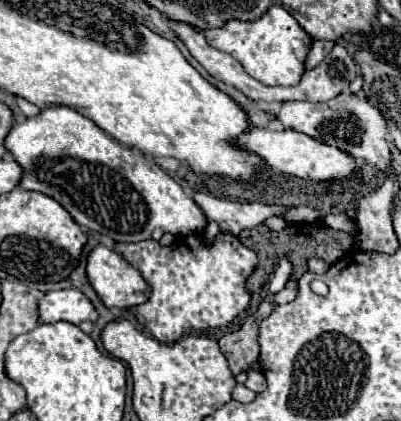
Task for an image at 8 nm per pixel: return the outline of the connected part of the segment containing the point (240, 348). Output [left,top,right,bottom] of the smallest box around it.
[220,317,260,375]

